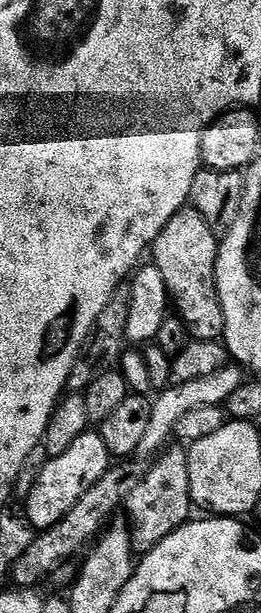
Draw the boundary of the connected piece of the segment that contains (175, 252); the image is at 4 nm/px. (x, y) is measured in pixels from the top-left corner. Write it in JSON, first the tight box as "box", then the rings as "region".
{"box":[149,204,225,341],"region":[[[188,204],[161,228],[161,236],[157,236],[155,245],[149,254],[153,264],[161,272],[165,280],[165,288],[173,302],[173,310],[178,321],[183,323],[188,335],[194,340],[220,341],[225,328],[225,312],[221,308],[221,300],[217,292],[217,256],[219,255],[220,235],[216,234],[209,224],[205,224],[205,216]]]}

